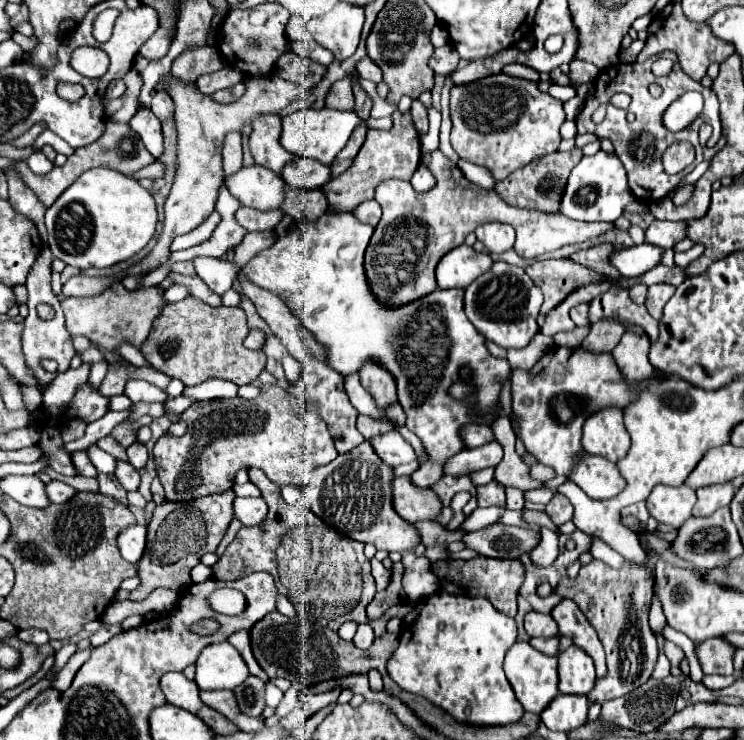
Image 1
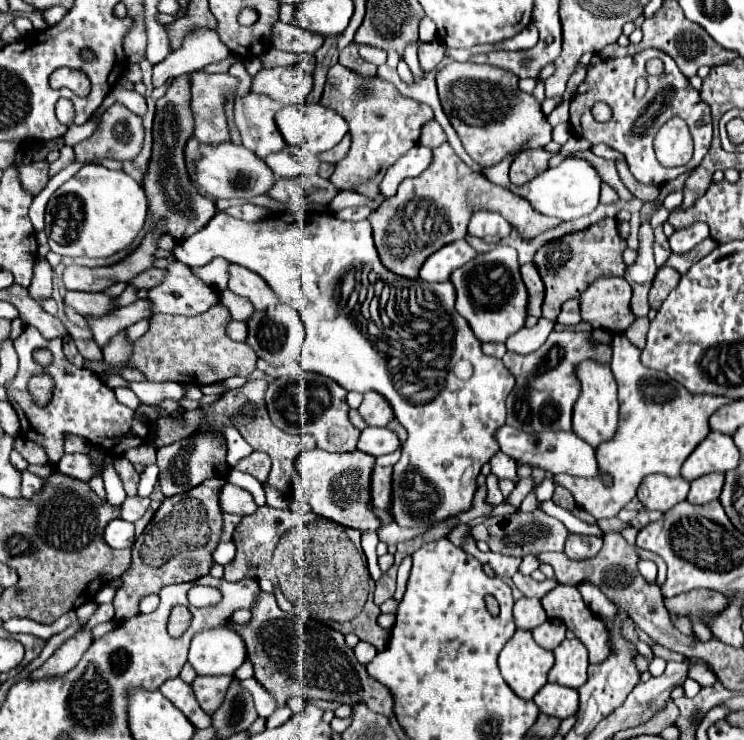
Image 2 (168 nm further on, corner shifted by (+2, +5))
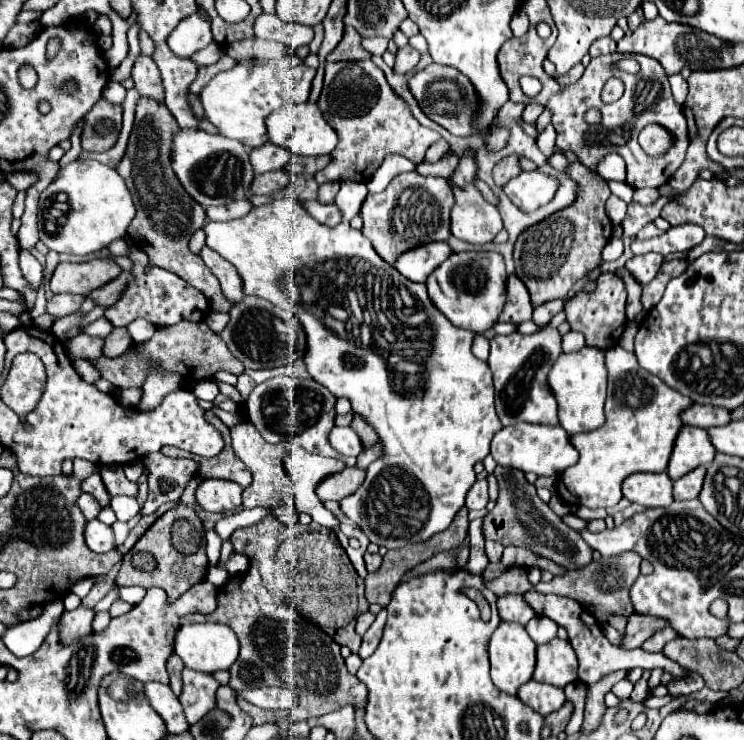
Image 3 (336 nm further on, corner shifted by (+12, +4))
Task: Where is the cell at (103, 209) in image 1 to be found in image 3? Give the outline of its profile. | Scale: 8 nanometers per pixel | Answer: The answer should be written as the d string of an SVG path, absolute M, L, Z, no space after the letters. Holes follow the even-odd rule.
M74 160L40 194L38 230L40 240L56 252L92 254L106 248L112 240L122 238L136 210L132 196L120 174L96 160Z

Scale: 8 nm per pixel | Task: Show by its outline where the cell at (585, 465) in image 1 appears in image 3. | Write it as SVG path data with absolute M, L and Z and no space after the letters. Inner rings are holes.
M516 424L502 428L492 438L490 454L500 466L512 466L522 472L534 472L536 476L556 476L556 472L566 470L578 460L576 448L572 448L568 434L560 426L536 426L536 424Z

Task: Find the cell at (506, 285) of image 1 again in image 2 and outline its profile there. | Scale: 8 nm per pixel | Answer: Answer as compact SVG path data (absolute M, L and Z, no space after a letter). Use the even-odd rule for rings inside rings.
M498 245L488 253L480 253L474 261L456 269L450 281L456 287L456 311L470 323L480 341L506 341L524 327L528 293L520 275L516 249Z

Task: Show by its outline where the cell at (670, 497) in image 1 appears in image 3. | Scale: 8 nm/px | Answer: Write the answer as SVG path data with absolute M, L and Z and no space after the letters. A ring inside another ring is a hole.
M638 472L630 474L622 482L622 494L634 502L642 504L646 508L656 506L670 506L672 504L672 480L666 472L650 474L650 472Z

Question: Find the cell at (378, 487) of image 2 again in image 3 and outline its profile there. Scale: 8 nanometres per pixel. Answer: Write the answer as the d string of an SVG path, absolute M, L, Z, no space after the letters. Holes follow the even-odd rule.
M344 468L336 474L328 474L330 478L324 478L320 486L316 486L318 498L324 500L340 500L348 494L352 494L364 480L364 470L358 468Z

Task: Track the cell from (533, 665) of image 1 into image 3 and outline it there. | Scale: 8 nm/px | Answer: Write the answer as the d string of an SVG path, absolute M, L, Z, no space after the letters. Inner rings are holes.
M500 622L488 642L488 656L490 656L490 676L496 688L506 694L516 694L518 688L532 678L534 662L536 662L536 644L528 636L526 628L514 622Z

